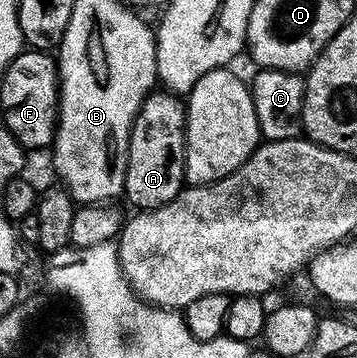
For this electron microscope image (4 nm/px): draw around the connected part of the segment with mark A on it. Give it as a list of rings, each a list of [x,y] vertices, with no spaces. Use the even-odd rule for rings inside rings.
[[[157,91],[146,97],[141,110],[133,120],[129,136],[127,175],[125,176],[124,200],[129,200],[134,210],[158,209],[181,194],[185,180],[185,110],[182,98],[161,91],[157,103]]]

